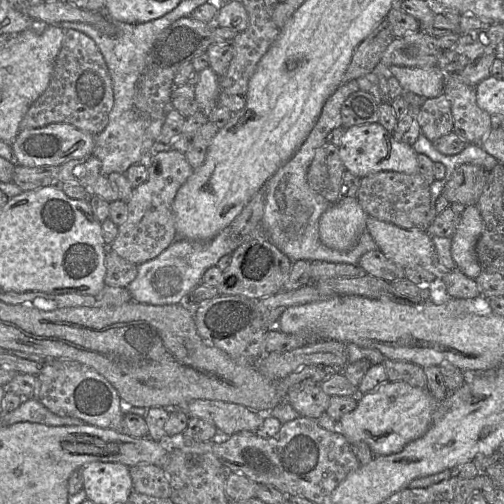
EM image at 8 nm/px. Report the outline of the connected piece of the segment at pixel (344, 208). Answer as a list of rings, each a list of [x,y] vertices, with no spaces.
[[[356,197],[340,198],[319,219],[321,243],[334,250],[352,250],[366,231],[367,218]]]

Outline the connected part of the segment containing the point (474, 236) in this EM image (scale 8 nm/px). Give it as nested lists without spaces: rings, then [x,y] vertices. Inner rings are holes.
[[[468,205],[451,237],[451,255],[456,268],[467,277],[476,279],[482,272],[476,255],[476,244],[483,230],[483,219],[476,205]]]

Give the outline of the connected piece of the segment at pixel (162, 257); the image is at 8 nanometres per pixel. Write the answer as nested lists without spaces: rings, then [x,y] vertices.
[[[231,225],[208,241],[176,239],[157,257],[138,266],[136,278],[127,286],[133,301],[150,305],[170,305],[188,299],[192,290],[201,283],[203,274],[216,266],[219,259],[243,244],[245,238],[232,231]]]

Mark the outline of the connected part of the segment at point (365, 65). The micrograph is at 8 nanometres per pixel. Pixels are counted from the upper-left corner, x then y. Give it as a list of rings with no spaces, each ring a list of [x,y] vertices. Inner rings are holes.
[[[387,20],[379,23],[355,48],[351,61],[342,77],[342,83],[370,74],[395,36]]]

